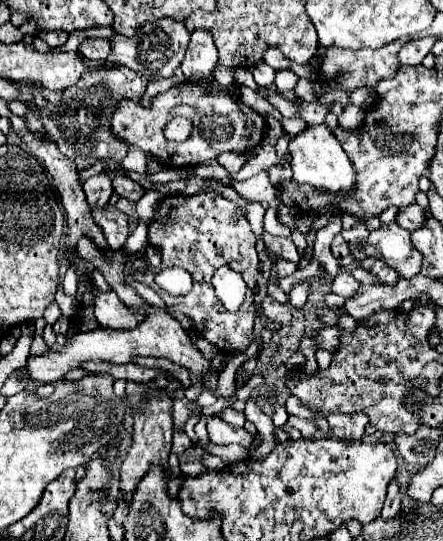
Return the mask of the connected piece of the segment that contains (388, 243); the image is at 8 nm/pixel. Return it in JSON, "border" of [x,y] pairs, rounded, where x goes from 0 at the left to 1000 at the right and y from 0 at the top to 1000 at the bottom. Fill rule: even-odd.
{"border":[[[896,412],[860,416],[856,423],[837,427],[833,438],[819,442],[806,457],[815,457],[828,475],[865,479],[901,505],[901,512],[928,516],[950,501],[955,471],[932,457],[923,431],[910,427]]]}

